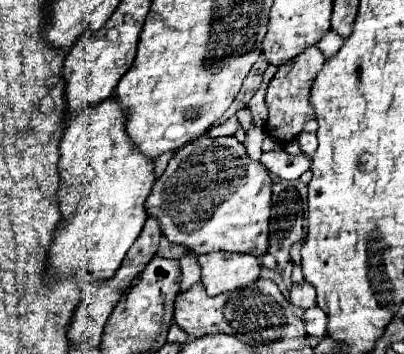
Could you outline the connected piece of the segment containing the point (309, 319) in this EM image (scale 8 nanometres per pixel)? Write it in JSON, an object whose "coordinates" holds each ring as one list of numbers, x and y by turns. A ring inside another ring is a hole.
{"coordinates":[[319,307,305,311,305,331,313,337,325,337,325,311]]}

